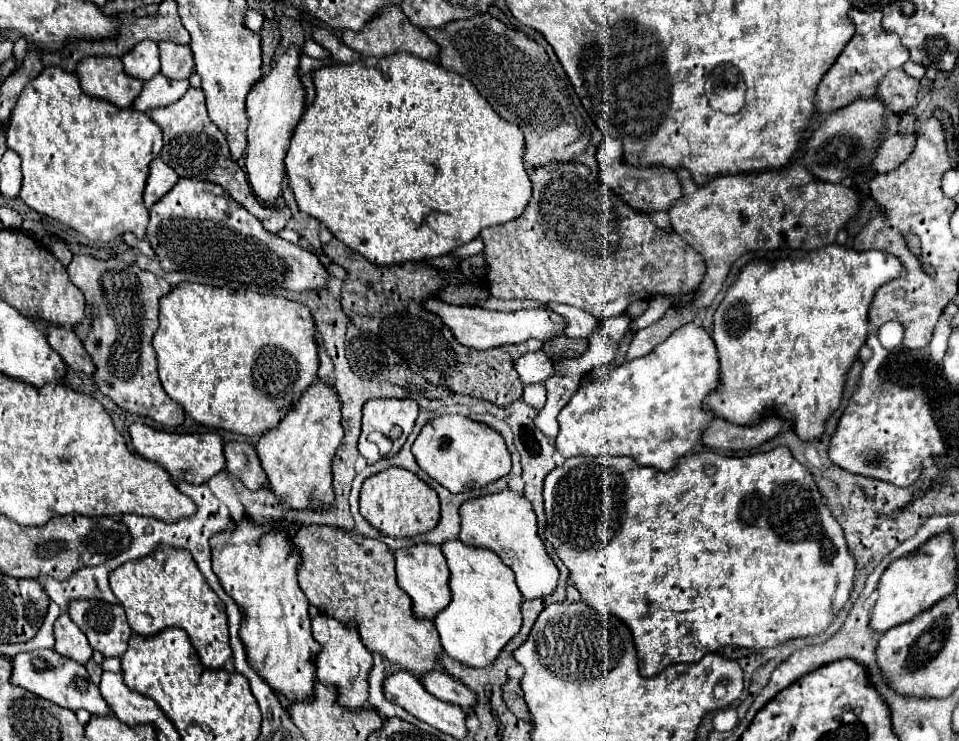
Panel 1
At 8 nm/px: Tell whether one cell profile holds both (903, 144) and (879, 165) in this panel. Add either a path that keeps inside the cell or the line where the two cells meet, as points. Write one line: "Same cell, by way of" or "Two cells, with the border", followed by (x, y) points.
Same cell, by way of (891, 153)

